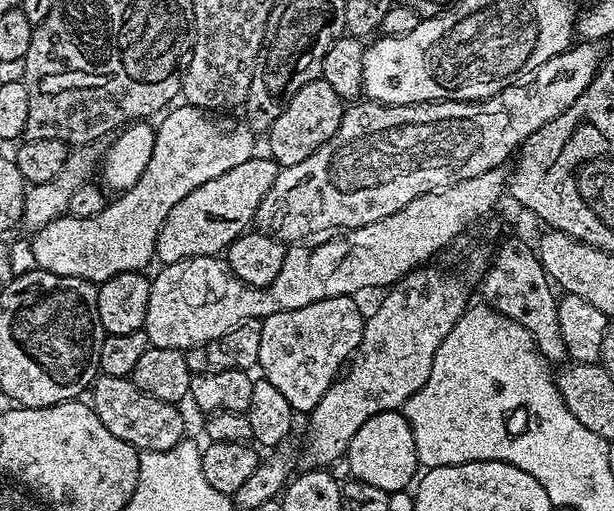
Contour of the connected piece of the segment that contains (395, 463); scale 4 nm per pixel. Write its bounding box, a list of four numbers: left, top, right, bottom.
[344,411,420,493]

